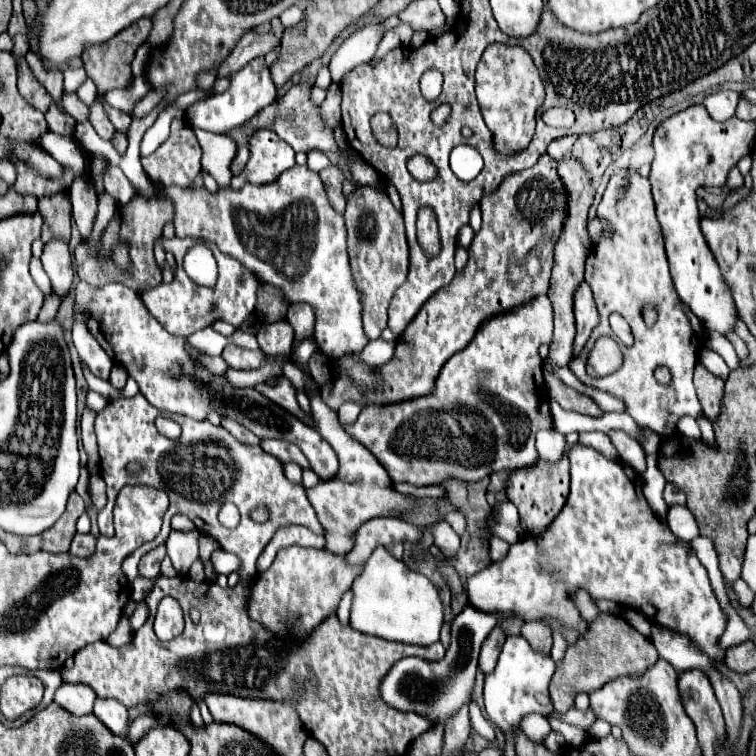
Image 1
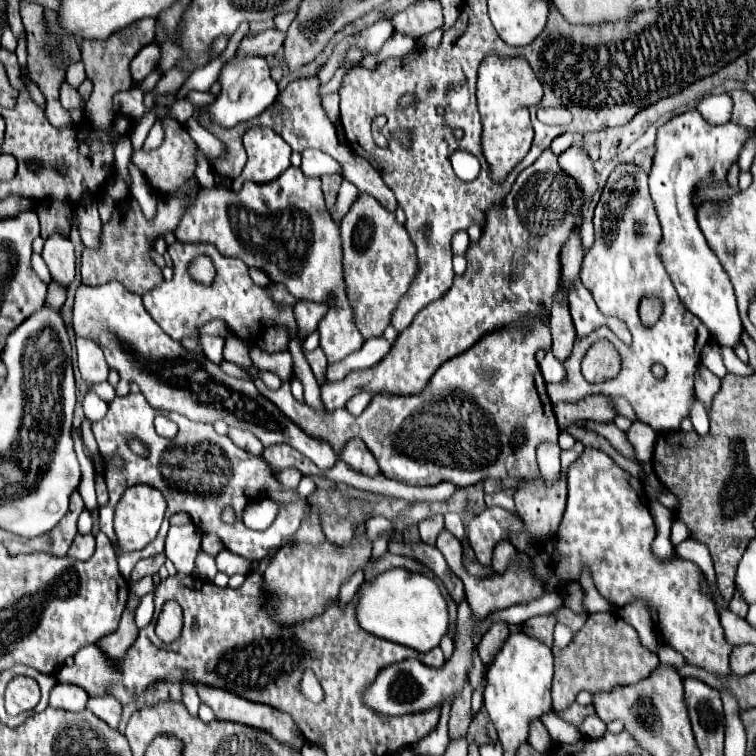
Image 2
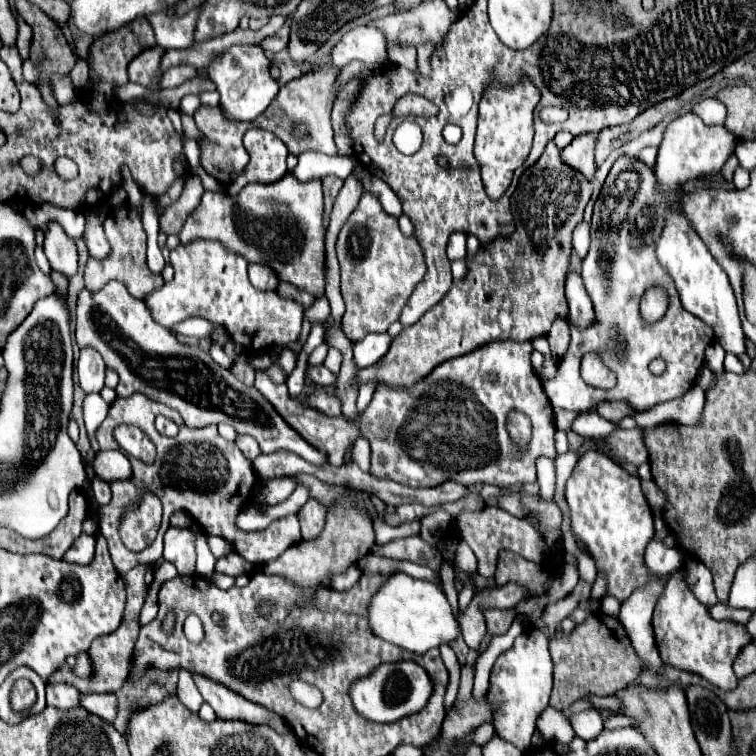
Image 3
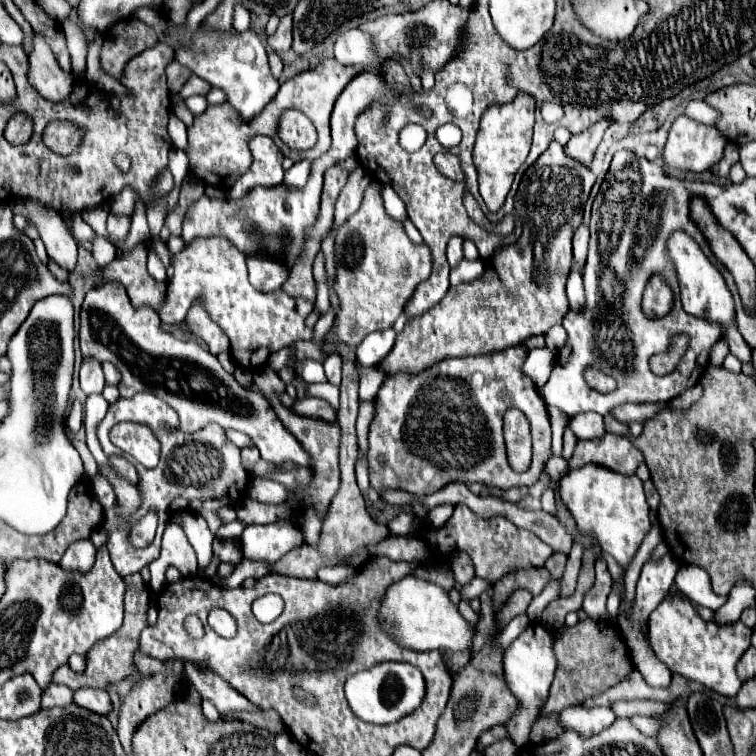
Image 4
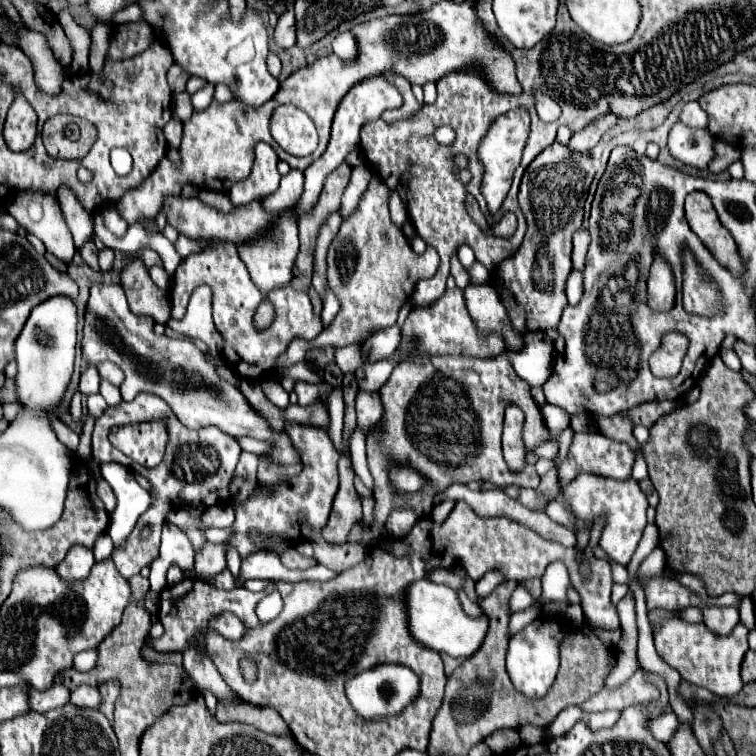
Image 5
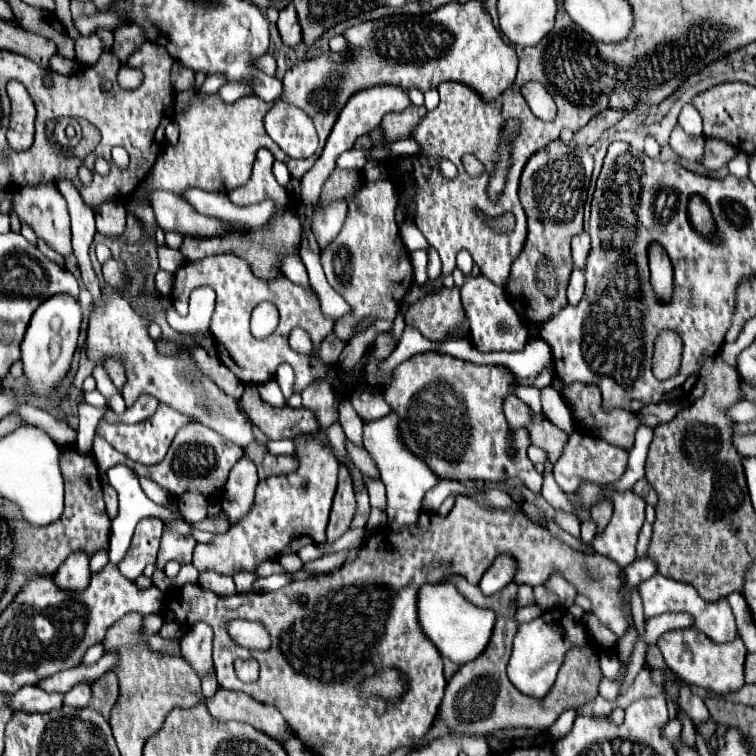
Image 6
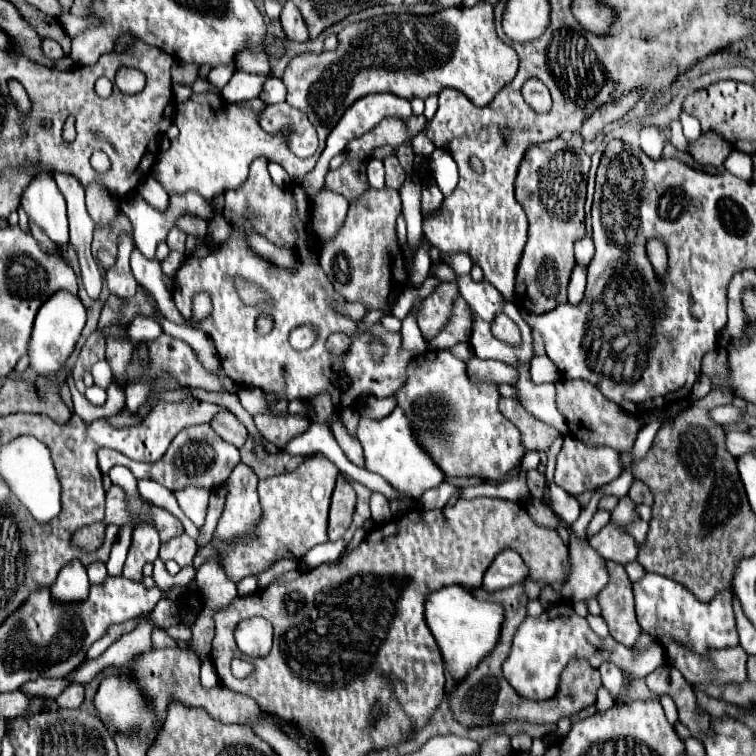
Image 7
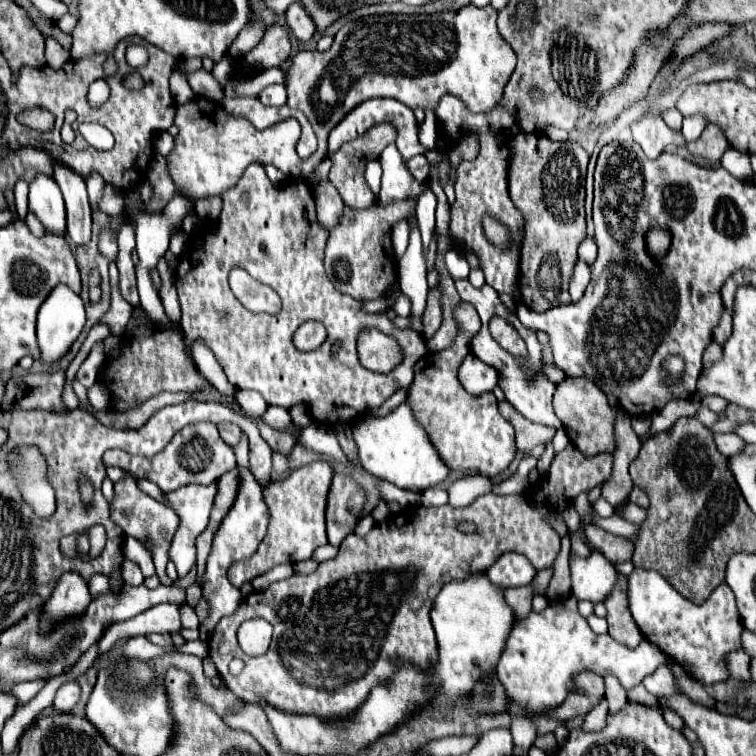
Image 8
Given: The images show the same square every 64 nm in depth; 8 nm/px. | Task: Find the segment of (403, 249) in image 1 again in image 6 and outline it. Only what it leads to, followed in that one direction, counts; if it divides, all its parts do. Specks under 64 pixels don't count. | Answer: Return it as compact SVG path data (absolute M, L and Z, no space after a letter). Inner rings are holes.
M388 178L366 182L358 196L350 202L340 234L322 252L322 266L330 286L352 308L350 314L334 322L330 332L340 342L348 342L356 334L356 326L366 318L394 320L404 296L414 284L414 266L394 220L396 198L398 188ZM428 250L428 278L436 280L440 276L440 256L436 250Z

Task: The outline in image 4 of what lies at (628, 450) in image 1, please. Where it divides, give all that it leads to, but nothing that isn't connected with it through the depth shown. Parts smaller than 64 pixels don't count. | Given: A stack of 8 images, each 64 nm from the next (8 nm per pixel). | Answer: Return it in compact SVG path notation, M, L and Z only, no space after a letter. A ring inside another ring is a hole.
M584 412L576 414L576 418L570 418L570 430L576 432L576 438L580 440L590 440L590 438L600 438L606 434L604 426L604 416L596 412Z

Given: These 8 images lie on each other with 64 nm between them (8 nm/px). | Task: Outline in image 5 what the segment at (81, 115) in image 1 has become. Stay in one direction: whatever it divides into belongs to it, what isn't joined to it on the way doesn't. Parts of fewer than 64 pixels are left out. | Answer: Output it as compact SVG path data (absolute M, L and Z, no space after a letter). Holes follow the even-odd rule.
M20 30L18 46L24 50L24 54L28 54L34 66L36 86L48 96L58 96L62 92L62 84L68 78L68 74L54 58L46 38L34 30Z

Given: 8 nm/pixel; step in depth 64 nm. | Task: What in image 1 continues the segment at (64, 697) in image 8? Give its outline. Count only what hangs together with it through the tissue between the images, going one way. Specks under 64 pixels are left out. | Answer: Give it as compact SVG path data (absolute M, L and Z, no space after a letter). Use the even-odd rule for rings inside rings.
M98 698L94 706L94 716L100 722L104 722L104 726L108 726L116 736L128 738L128 726L130 726L128 710L120 702Z

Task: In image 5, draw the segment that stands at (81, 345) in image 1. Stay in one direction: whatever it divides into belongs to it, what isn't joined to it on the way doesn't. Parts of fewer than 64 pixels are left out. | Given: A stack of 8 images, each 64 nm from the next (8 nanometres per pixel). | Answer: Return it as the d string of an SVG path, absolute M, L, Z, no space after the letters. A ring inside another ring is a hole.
M88 366L86 372L84 372L82 378L80 378L80 392L82 392L84 396L88 396L88 394L98 394L100 382L102 382L102 378L100 378L100 374L98 374L98 368L96 368L96 366Z

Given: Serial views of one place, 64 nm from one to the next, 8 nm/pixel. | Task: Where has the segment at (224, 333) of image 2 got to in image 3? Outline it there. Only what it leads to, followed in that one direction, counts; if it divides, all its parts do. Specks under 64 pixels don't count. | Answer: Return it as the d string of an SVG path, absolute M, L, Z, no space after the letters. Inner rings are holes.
M190 318L174 326L176 334L194 336L200 339L201 336L210 337L210 334L220 326L202 318Z

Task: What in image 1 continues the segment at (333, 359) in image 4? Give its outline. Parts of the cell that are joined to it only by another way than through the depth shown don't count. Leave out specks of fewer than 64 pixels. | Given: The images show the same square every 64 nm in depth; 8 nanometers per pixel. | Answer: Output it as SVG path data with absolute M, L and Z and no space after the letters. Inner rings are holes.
M294 166L272 184L258 186L258 188L248 184L244 186L244 190L220 188L220 192L216 194L210 194L206 188L184 190L178 186L160 186L160 184L154 184L154 192L156 196L172 202L176 236L196 238L196 240L216 244L220 252L240 260L240 264L248 268L248 272L254 272L254 276L262 284L270 284L278 288L286 302L310 304L316 316L316 324L314 324L314 332L318 336L316 340L328 358L336 358L344 354L344 350L362 350L368 344L368 336L362 328L362 292L356 288L350 262L348 262L344 216L338 214L328 202L318 172L308 170L308 166ZM262 222L270 226L274 250L286 254L288 258L262 258Z

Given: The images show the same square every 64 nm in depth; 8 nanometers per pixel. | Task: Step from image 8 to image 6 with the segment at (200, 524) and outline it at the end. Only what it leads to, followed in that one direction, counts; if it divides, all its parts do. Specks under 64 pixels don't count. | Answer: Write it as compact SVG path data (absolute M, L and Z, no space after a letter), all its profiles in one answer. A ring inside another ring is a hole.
M184 494L178 500L178 508L182 512L182 516L188 522L200 522L202 518L206 518L206 510L208 510L208 500L200 494ZM164 530L160 541L156 568L164 570L164 566L170 560L176 560L180 564L190 564L194 546L196 546L196 540L192 536L179 536L173 531Z

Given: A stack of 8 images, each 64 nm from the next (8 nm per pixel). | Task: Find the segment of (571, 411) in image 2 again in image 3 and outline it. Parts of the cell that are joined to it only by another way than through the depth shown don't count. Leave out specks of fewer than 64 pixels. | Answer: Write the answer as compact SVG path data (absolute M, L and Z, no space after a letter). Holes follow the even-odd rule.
M604 400L604 402L596 404L596 408L590 408L588 412L594 412L594 414L598 414L598 416L604 416L604 418L610 420L610 422L618 422L618 420L622 420L624 416L628 416L630 410L632 410L632 408L630 408L626 402L608 402L608 400ZM556 408L556 410L554 410L554 416L556 416L558 428L568 430L568 428L572 426L572 422L580 416L580 412L570 412L570 410L560 410L560 408Z

